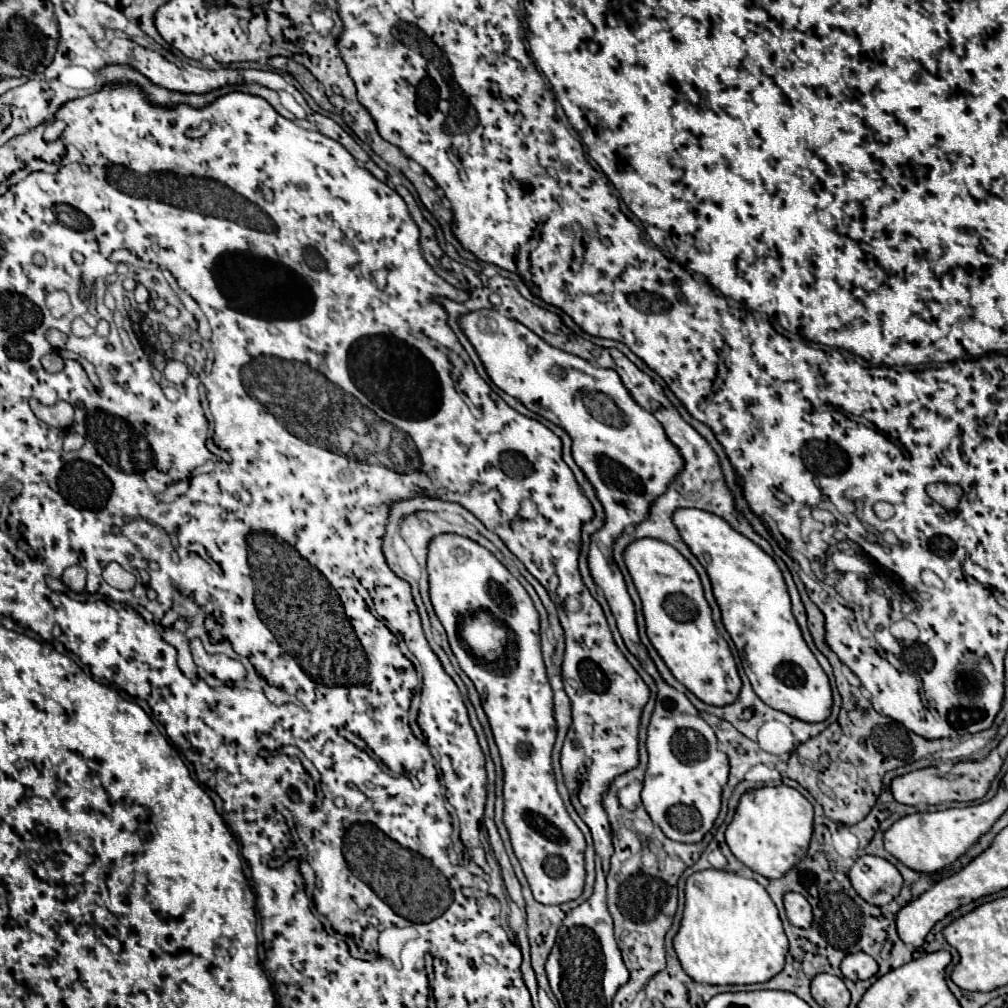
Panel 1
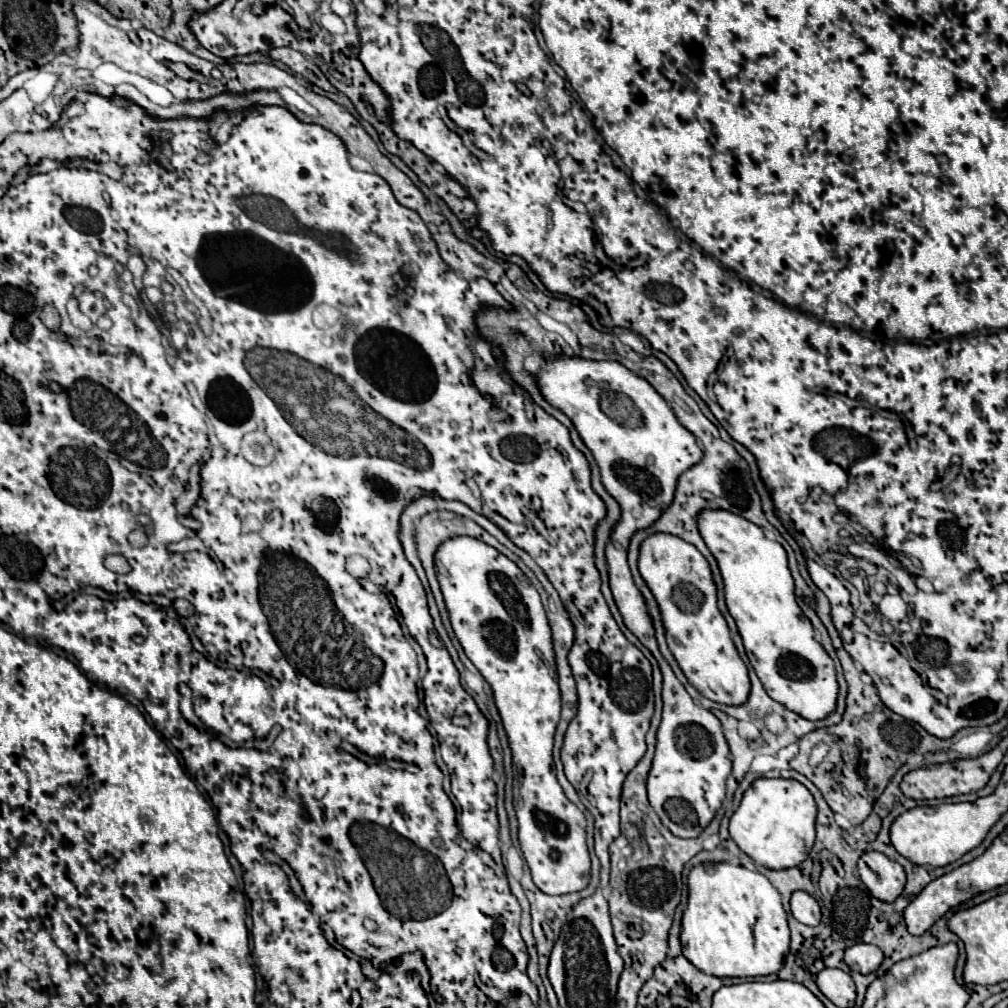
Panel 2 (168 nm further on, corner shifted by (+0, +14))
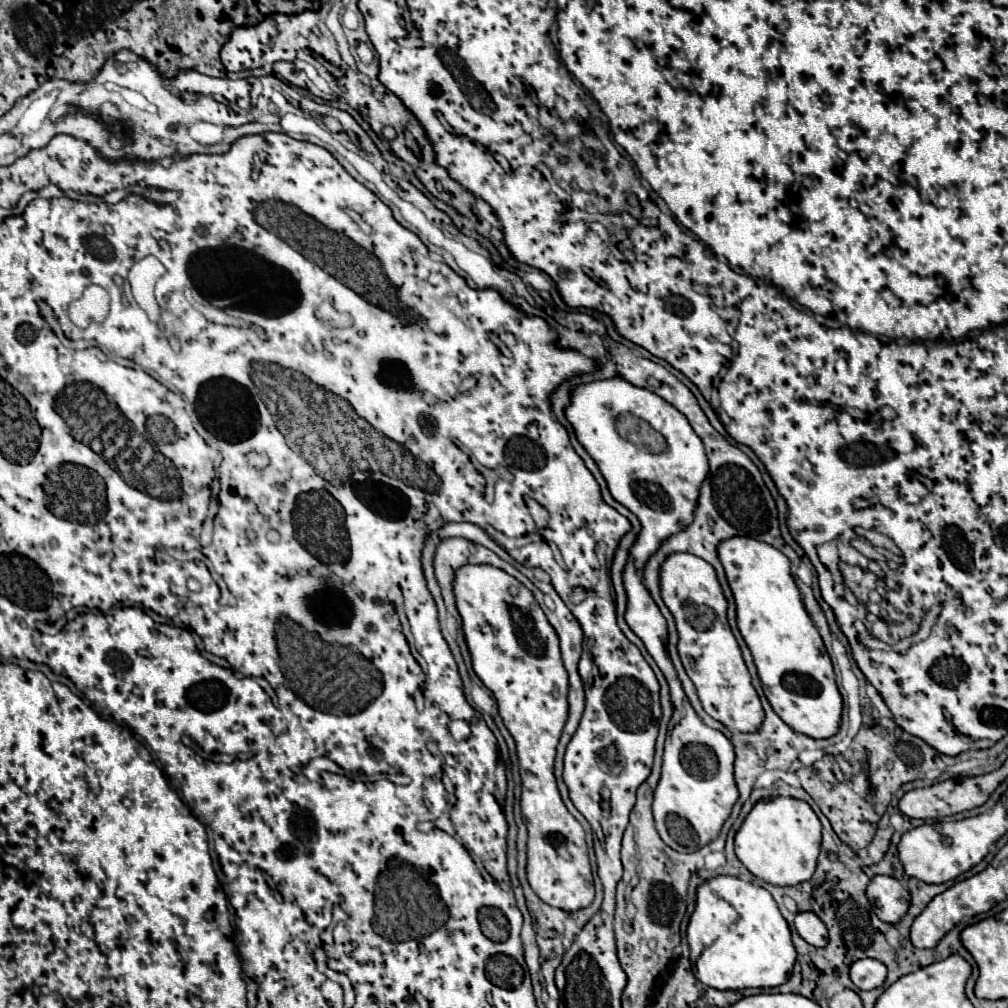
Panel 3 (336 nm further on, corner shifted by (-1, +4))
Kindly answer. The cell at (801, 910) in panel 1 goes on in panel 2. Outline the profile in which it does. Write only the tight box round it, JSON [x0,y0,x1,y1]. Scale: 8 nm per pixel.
[790,891,822,927]

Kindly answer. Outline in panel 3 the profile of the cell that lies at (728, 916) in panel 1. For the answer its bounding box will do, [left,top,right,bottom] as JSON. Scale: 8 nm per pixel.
[687,877,795,989]

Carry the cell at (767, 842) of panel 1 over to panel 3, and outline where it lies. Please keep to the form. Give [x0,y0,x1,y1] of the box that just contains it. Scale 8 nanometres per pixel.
[735,797,821,885]

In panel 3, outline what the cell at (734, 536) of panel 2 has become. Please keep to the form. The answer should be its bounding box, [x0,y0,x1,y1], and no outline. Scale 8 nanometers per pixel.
[717,537,843,739]

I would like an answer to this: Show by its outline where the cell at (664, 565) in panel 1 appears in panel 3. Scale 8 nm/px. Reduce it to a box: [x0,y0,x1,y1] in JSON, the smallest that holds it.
[659,555,763,733]

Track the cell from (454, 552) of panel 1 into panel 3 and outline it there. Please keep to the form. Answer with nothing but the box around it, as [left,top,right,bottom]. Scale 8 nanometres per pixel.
[455,565,593,911]

